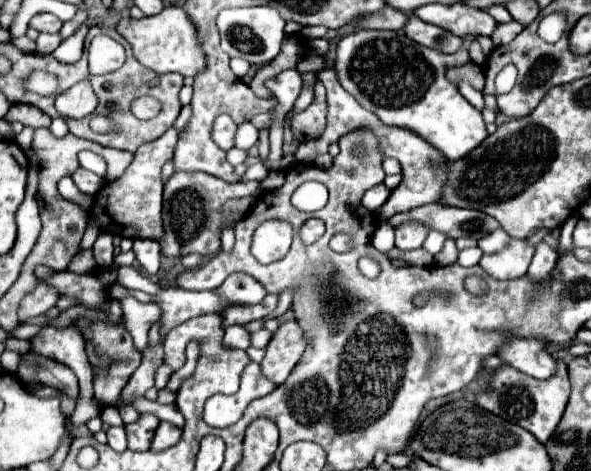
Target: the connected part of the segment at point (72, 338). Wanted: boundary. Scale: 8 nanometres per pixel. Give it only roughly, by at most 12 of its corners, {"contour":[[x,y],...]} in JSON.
{"contour":[[44,327],[32,351],[60,359],[80,381],[72,425],[94,419],[92,367],[74,327]]}

